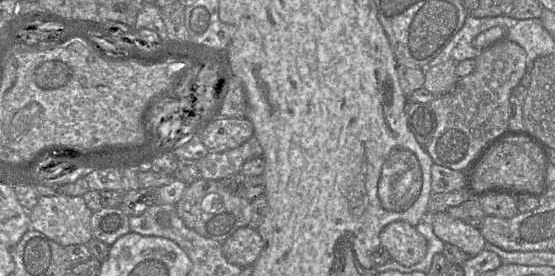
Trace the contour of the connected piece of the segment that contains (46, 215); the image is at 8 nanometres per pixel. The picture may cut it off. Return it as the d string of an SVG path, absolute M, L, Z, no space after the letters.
M39 196L37 204L29 212L30 227L63 247L77 244L87 245L93 238L90 222L92 214L83 196Z

